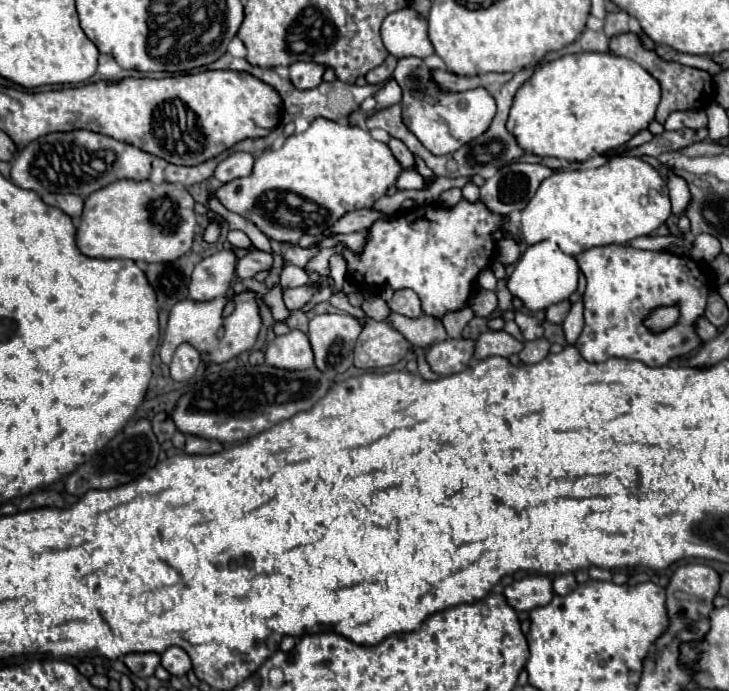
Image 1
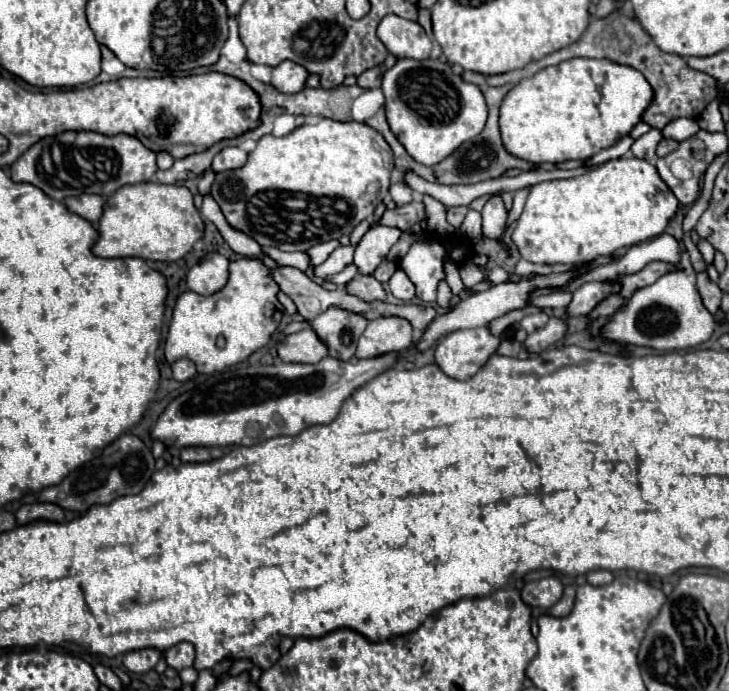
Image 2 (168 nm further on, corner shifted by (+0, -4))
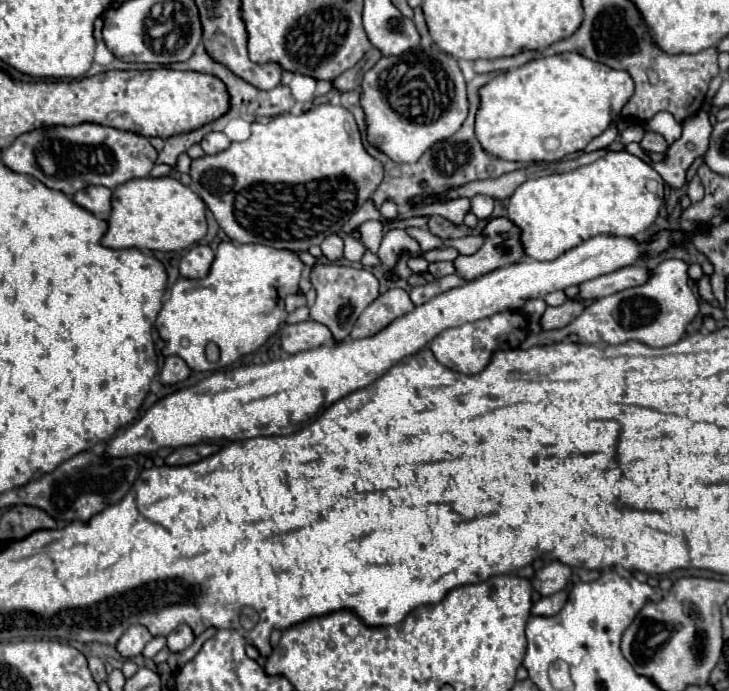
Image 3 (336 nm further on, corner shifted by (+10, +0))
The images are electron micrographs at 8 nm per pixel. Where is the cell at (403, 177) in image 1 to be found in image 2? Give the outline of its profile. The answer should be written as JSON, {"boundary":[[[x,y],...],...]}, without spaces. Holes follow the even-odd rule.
{"boundary":[[[405,182],[391,184],[389,192],[391,192],[393,200],[397,202],[397,206],[405,206],[405,204],[409,204],[409,202],[413,200],[413,190],[411,190],[411,188],[409,188]]]}

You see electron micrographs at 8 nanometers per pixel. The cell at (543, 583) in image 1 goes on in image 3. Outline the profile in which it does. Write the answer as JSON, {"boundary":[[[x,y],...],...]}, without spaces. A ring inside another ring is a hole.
{"boundary":[[[553,560],[545,568],[535,572],[535,578],[531,580],[531,584],[541,596],[551,596],[551,594],[563,590],[567,586],[569,578],[571,578],[571,568],[563,562]]]}

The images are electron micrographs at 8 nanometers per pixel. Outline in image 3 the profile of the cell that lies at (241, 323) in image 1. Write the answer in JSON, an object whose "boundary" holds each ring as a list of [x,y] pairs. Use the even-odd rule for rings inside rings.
{"boundary":[[[221,242],[215,254],[215,260],[211,264],[211,270],[205,278],[193,280],[193,278],[179,278],[173,288],[169,300],[163,304],[155,328],[159,336],[165,342],[163,356],[179,356],[187,362],[191,370],[199,372],[211,372],[225,368],[233,364],[237,358],[251,354],[259,350],[285,322],[287,312],[285,312],[285,296],[295,294],[303,270],[303,262],[299,256],[291,250],[277,250],[271,246],[263,244],[239,244],[239,242]],[[207,342],[215,342],[221,348],[221,360],[211,364],[205,358],[205,346]]]}

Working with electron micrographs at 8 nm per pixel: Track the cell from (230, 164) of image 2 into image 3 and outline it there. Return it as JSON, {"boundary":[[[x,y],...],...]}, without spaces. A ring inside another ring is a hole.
{"boundary":[[[211,132],[201,140],[201,148],[205,150],[205,154],[217,154],[217,152],[225,150],[229,144],[231,144],[231,140],[223,132]]]}

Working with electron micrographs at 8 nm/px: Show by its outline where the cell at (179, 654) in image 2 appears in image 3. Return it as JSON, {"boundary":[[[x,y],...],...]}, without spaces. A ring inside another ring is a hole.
{"boundary":[[[179,624],[169,636],[167,636],[167,646],[171,652],[183,652],[185,648],[189,648],[195,640],[193,630],[187,624]]]}

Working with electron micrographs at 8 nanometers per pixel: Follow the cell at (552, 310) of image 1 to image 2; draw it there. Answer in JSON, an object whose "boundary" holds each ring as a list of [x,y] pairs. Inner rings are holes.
{"boundary":[[[587,282],[579,290],[573,292],[573,300],[567,306],[567,316],[585,316],[589,314],[597,302],[601,302],[607,294],[615,292],[617,284],[609,282]]]}

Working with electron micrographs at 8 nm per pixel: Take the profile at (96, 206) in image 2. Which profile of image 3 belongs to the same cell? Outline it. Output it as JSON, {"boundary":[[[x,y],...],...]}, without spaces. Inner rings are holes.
{"boundary":[[[89,186],[77,192],[73,200],[99,218],[107,218],[111,212],[111,190],[105,186]]]}

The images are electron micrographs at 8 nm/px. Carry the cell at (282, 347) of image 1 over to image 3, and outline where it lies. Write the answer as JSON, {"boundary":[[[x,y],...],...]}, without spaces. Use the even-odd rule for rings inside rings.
{"boundary":[[[305,320],[299,324],[285,324],[281,328],[281,346],[287,354],[297,354],[333,342],[333,334],[325,324]]]}

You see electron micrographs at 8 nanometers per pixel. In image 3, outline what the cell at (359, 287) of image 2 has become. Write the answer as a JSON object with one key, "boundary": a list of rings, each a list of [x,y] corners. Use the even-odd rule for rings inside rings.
{"boundary":[[[315,264],[311,268],[311,284],[317,292],[317,300],[311,306],[311,318],[315,322],[325,324],[333,332],[335,340],[345,340],[349,336],[359,314],[379,294],[379,280],[373,276],[373,272],[363,268],[341,266],[341,264]],[[339,272],[349,272],[349,280],[347,274],[339,274]]]}

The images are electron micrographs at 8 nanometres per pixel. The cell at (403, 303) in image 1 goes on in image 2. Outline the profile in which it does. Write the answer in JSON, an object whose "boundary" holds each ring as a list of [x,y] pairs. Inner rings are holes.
{"boundary":[[[395,270],[395,274],[391,276],[389,280],[389,288],[391,288],[391,294],[403,302],[409,302],[415,298],[415,286],[411,284],[411,280],[403,274],[403,270]]]}

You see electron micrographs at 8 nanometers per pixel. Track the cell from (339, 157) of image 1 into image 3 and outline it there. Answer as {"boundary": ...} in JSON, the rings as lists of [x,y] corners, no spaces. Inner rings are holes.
{"boundary":[[[319,104],[303,114],[279,114],[269,122],[253,122],[251,124],[251,136],[245,142],[231,142],[231,146],[219,154],[211,154],[211,156],[203,156],[203,158],[195,158],[191,162],[191,188],[205,200],[205,204],[209,206],[209,210],[213,212],[217,224],[225,230],[225,234],[235,240],[235,242],[255,242],[255,244],[265,244],[265,246],[273,246],[273,248],[285,248],[285,250],[303,250],[307,252],[309,246],[313,244],[321,244],[329,234],[339,234],[341,226],[351,218],[351,214],[361,208],[371,194],[375,192],[375,188],[381,184],[383,180],[383,166],[379,160],[371,158],[363,144],[361,144],[361,136],[355,124],[353,114],[343,108],[343,106],[333,106],[333,104]]]}

